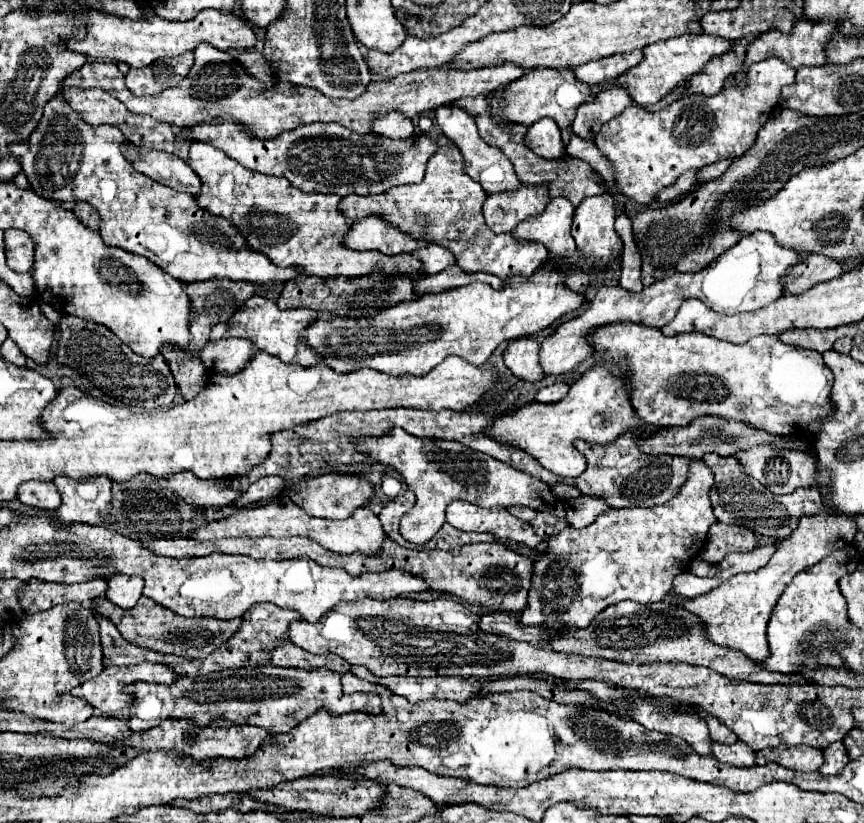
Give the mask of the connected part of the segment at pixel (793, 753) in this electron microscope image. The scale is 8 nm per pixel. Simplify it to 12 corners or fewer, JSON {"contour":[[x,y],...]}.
{"contour":[[778,745],[756,753],[756,765],[776,761],[786,769],[818,771],[820,749]]}

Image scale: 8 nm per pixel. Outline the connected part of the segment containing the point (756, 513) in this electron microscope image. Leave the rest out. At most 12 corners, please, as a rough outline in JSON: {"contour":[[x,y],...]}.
{"contour":[[708,453],[710,501],[720,523],[784,539],[822,511],[818,489],[774,495]]}

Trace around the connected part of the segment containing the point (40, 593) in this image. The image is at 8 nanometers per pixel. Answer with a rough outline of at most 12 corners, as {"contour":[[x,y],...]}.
{"contour":[[106,579],[80,585],[28,581],[18,593],[26,613],[102,597]]}

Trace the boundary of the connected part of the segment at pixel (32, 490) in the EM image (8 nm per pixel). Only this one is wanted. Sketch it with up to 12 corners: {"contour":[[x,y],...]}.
{"contour":[[52,481],[22,483],[24,505],[56,511],[60,493]]}

